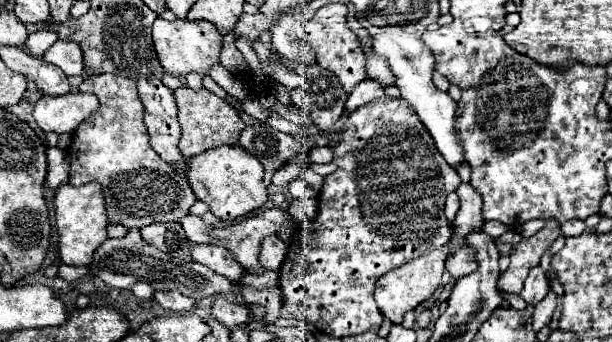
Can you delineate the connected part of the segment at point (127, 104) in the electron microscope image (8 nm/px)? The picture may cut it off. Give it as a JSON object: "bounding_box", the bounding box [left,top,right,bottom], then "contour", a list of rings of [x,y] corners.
{"bounding_box":[67,74,197,228],"contour":[[[99,74],[99,76],[85,76],[79,84],[79,92],[95,94],[101,102],[99,112],[87,118],[79,130],[73,134],[73,142],[67,150],[67,156],[71,158],[71,186],[87,184],[87,182],[99,182],[103,188],[103,198],[107,206],[107,218],[109,224],[123,224],[125,228],[143,228],[157,222],[179,222],[183,216],[189,214],[189,208],[197,200],[189,178],[185,174],[179,174],[171,164],[167,164],[149,144],[149,134],[143,124],[143,104],[137,94],[135,82],[129,78],[117,76],[117,74]]]}

